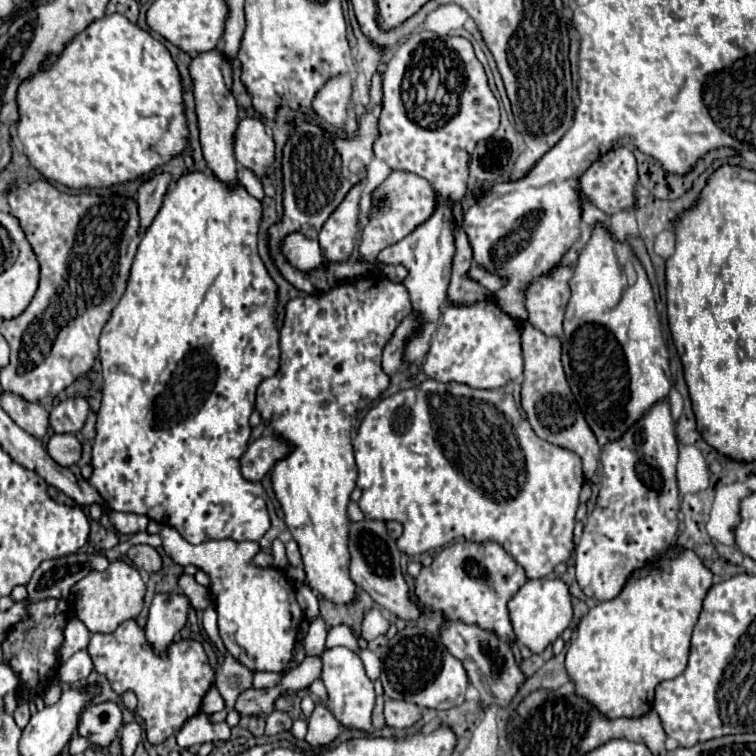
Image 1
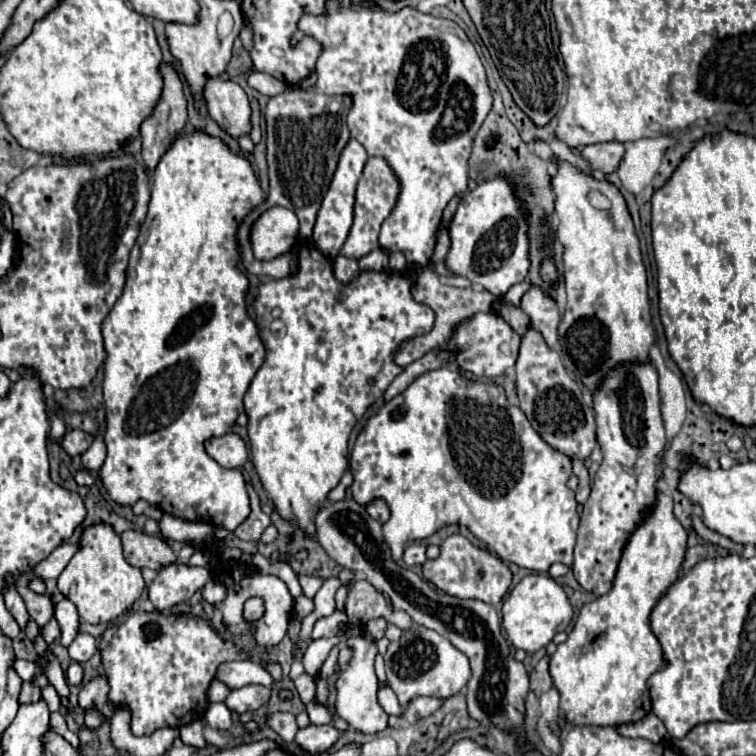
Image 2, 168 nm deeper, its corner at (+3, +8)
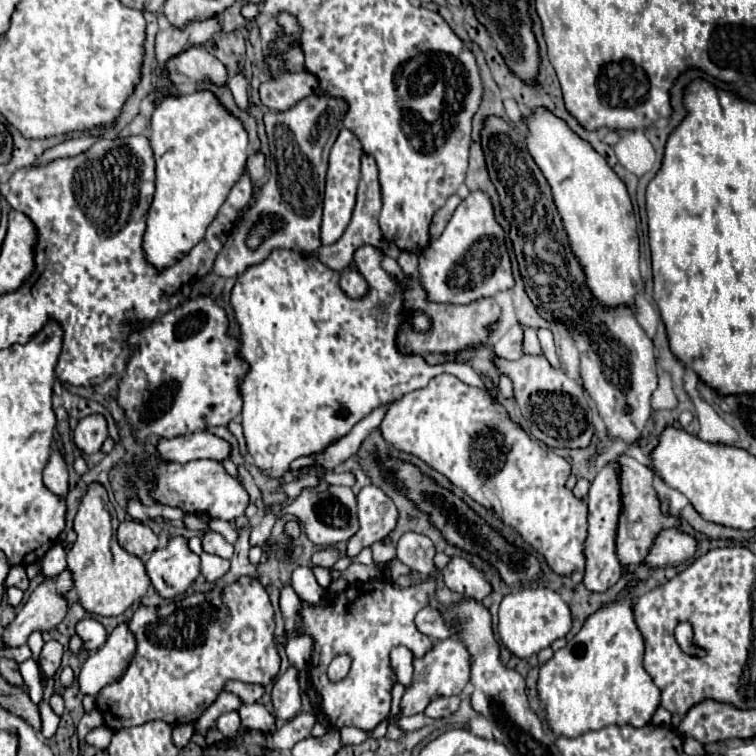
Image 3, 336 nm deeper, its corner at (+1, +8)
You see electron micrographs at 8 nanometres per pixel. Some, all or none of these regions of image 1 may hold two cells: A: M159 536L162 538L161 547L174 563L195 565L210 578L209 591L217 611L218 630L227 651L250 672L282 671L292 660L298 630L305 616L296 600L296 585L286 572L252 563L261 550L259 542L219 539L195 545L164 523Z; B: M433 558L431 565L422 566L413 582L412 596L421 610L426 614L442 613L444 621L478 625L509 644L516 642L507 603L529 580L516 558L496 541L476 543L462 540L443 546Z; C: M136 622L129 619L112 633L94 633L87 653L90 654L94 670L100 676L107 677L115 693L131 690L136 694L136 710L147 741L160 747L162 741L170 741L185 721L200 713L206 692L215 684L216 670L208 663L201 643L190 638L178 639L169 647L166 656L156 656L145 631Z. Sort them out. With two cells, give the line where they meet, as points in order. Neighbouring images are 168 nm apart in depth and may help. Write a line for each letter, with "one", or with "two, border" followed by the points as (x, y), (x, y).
A: one
B: one
C: one

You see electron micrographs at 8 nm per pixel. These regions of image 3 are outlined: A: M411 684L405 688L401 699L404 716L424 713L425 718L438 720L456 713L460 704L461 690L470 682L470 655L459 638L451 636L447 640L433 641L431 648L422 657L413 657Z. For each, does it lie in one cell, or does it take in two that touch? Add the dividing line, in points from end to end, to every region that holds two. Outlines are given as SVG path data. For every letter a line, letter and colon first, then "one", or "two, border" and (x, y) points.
A: two, border (457, 696), (437, 695), (423, 709), (424, 712)

